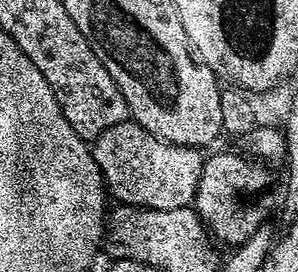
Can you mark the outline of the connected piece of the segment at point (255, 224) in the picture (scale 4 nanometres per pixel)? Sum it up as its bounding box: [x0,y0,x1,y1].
[194,152,272,246]

